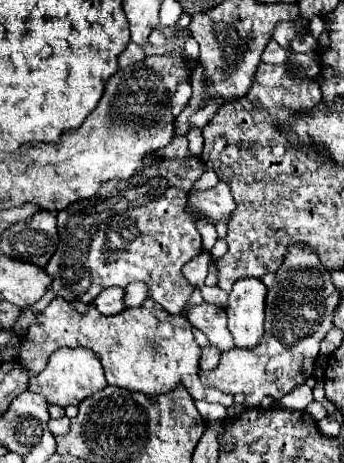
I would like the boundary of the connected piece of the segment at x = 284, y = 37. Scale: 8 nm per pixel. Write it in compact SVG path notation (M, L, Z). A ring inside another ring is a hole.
M280 22L280 24L274 28L274 34L272 34L272 38L274 38L280 46L284 46L286 50L288 50L288 42L290 42L294 36L296 36L296 30L294 30L294 24L292 24L292 22Z

